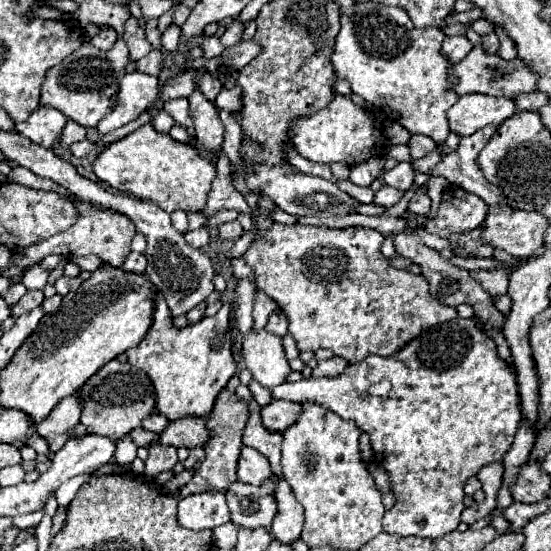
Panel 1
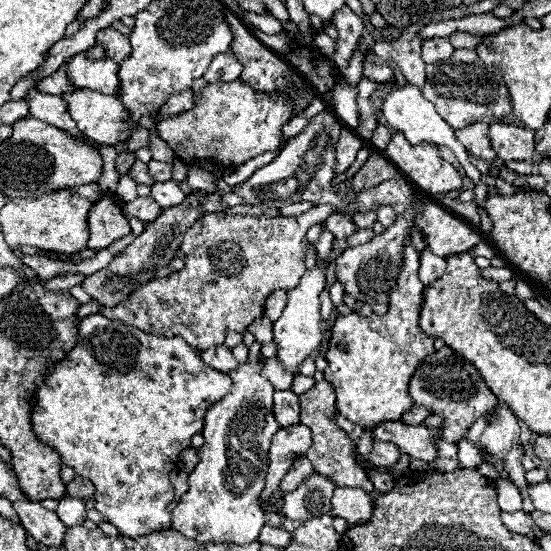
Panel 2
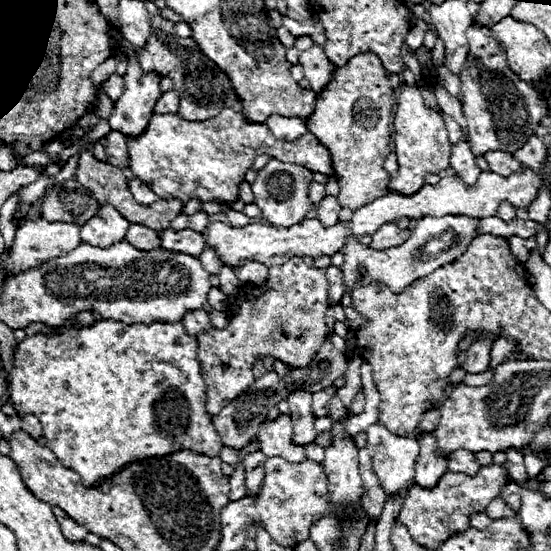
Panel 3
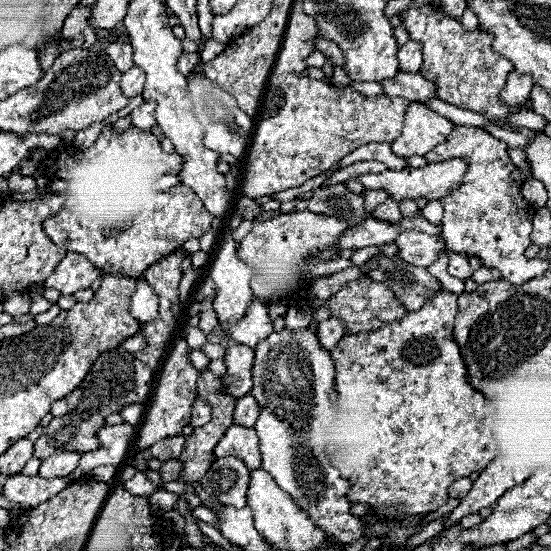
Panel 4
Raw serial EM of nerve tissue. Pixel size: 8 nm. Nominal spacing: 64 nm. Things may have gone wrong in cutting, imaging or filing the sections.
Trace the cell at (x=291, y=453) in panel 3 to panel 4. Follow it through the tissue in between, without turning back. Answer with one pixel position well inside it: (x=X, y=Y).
(x=419, y=250)

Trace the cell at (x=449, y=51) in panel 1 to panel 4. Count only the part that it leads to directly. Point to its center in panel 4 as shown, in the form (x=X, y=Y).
(x=410, y=55)

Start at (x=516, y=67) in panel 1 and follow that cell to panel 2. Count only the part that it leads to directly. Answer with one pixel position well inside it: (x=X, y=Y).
(x=103, y=75)

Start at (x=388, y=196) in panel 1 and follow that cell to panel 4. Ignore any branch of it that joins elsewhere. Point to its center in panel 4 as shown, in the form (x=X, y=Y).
(x=388, y=212)

